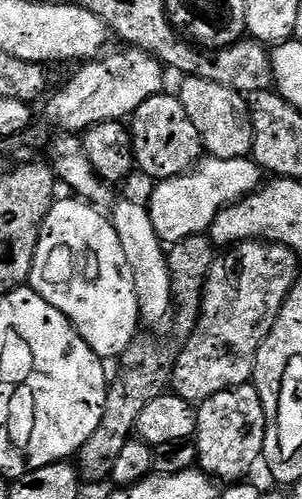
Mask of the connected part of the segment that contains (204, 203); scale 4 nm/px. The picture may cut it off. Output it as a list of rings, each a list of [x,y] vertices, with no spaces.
[[[207,156],[185,174],[164,177],[154,183],[149,209],[160,242],[174,244],[194,234],[207,234],[220,210],[254,194],[265,174],[258,162],[244,156]]]

